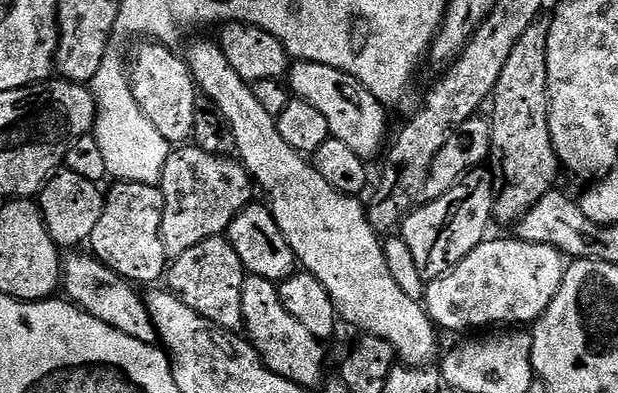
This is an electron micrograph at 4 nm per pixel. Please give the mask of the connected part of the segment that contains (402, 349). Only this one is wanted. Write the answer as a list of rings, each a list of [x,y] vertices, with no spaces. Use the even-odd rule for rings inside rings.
[[[215,41],[194,43],[186,53],[186,61],[197,91],[217,105],[228,122],[239,161],[244,163],[253,183],[264,186],[268,193],[266,205],[278,228],[282,228],[286,244],[294,248],[297,263],[322,280],[322,288],[330,292],[337,315],[357,326],[357,331],[386,340],[396,349],[396,357],[403,365],[424,368],[435,363],[438,327],[421,303],[410,300],[398,288],[386,265],[381,235],[370,224],[365,203],[326,184],[311,161],[282,140],[276,119],[258,104],[251,85],[230,68],[230,60],[226,60]]]

